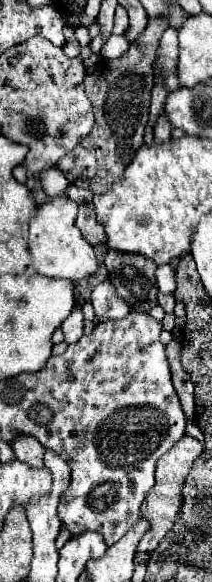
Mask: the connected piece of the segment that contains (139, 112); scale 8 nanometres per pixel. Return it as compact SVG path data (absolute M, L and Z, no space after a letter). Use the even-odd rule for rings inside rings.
M165 17L149 19L145 33L139 37L139 43L133 43L129 51L113 61L99 61L93 73L85 77L85 93L93 105L95 125L91 133L79 141L79 145L61 157L57 169L69 179L69 183L91 189L95 195L105 193L131 163L131 157L143 147L143 131L149 115L149 99L153 87L153 63L155 49L159 47L159 37L167 29Z

